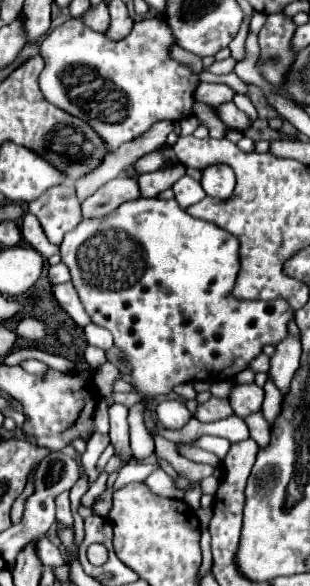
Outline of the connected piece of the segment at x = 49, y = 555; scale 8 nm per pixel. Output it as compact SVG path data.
M46 536L40 538L36 544L38 544L36 546L36 550L38 550L36 554L38 554L38 558L40 558L42 564L46 564L46 566L58 566L58 564L66 562L64 556L62 556L62 552Z

